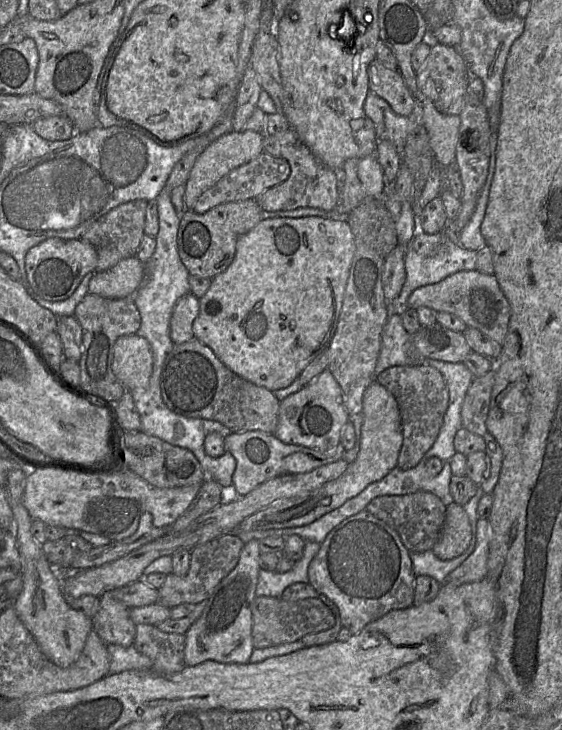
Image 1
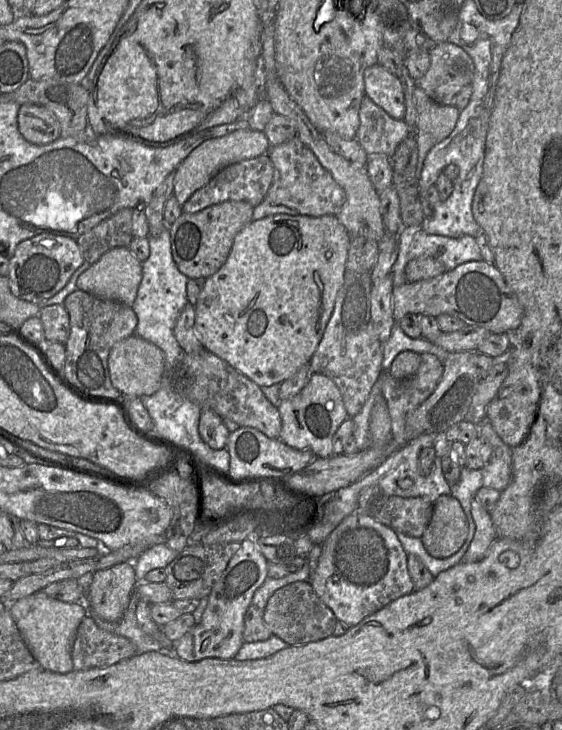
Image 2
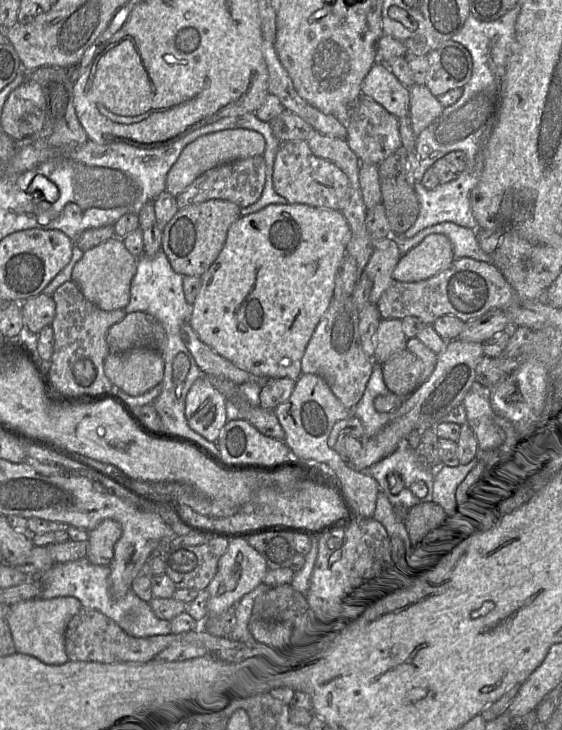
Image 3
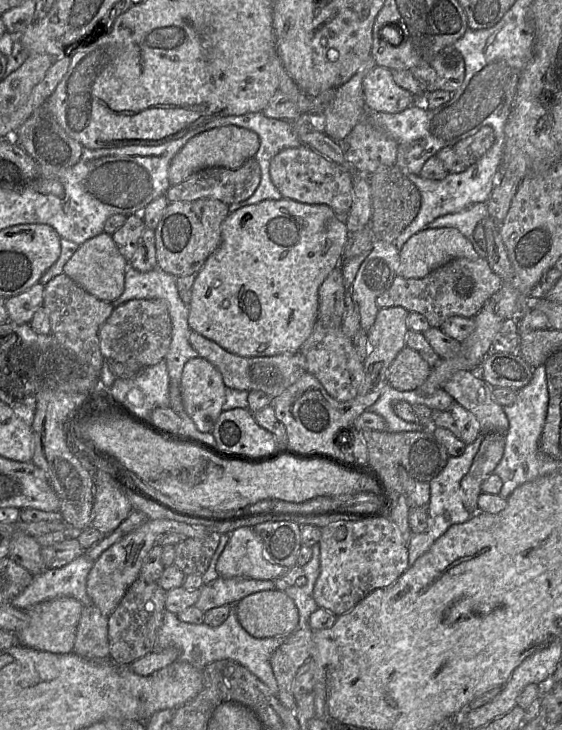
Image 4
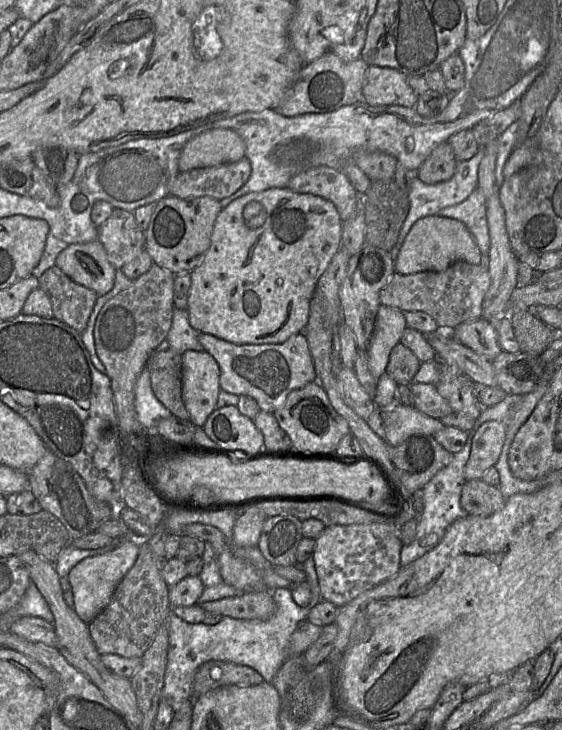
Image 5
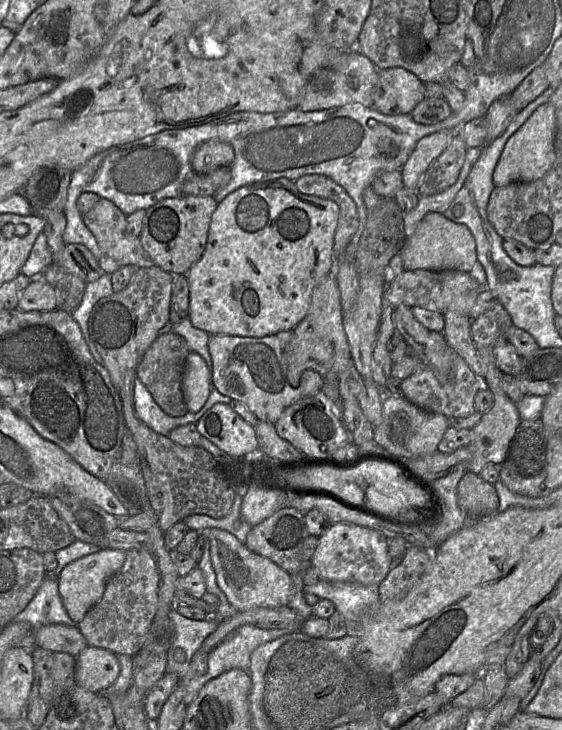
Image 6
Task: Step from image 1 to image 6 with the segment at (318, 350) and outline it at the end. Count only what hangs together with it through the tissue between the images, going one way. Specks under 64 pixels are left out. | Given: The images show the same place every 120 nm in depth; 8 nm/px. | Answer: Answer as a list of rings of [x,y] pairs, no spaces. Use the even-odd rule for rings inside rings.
[[[279,178],[243,186],[215,209],[201,258],[186,273],[189,319],[209,335],[262,338],[293,330],[307,315],[314,288],[334,272],[334,236],[339,206],[332,200],[300,193],[295,183]]]

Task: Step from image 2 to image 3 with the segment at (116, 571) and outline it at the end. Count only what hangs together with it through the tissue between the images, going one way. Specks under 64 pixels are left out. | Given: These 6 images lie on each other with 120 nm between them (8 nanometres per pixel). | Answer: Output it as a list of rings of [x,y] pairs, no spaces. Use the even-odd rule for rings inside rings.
[[[105,519],[89,531],[88,560],[96,565],[109,566],[114,554],[114,546],[121,537],[122,528],[119,522]]]

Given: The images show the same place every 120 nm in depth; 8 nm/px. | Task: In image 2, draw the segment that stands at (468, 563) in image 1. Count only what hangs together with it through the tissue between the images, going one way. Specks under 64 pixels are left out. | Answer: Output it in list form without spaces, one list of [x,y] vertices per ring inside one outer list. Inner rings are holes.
[[[476,497],[471,502],[471,514],[475,523],[475,533],[466,554],[461,560],[463,563],[473,563],[483,559],[489,547],[497,538],[490,512],[482,506]]]

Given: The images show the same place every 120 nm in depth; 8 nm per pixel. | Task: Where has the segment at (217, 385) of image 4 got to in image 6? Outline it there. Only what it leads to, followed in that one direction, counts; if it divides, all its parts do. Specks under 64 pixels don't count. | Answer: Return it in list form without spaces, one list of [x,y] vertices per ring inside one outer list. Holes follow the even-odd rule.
[[[190,351],[185,362],[182,391],[188,411],[198,412],[205,405],[211,391],[211,370],[205,360]]]

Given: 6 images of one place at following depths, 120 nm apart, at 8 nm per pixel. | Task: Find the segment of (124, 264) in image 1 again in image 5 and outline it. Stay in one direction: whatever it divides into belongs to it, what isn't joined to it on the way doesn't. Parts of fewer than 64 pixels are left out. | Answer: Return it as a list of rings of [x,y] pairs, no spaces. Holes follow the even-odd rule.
[[[98,239],[91,242],[70,244],[57,256],[56,265],[71,280],[92,289],[98,296],[109,292],[115,283],[117,269],[109,261],[107,252]]]

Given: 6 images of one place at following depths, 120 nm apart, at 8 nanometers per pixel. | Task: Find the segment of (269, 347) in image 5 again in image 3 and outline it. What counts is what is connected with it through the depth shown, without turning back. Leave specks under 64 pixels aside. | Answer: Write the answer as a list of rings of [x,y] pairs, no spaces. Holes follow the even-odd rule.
[[[185,321],[181,326],[180,335],[202,375],[223,377],[237,385],[255,380],[249,372],[238,368],[203,343],[188,321]]]

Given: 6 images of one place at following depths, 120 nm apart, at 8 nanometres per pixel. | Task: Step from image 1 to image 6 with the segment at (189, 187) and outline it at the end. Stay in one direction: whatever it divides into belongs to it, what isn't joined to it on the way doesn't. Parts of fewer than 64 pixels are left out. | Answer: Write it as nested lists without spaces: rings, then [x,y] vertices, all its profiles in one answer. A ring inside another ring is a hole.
[[[209,140],[197,147],[191,165],[195,173],[207,174],[222,167],[230,167],[234,157],[234,149],[230,144]]]

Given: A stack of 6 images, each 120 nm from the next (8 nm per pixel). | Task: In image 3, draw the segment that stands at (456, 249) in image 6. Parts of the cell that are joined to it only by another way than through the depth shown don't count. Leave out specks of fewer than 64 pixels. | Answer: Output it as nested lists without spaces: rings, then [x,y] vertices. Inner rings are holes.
[[[440,233],[430,234],[401,256],[393,279],[399,282],[426,280],[448,268],[454,260],[450,240]]]

